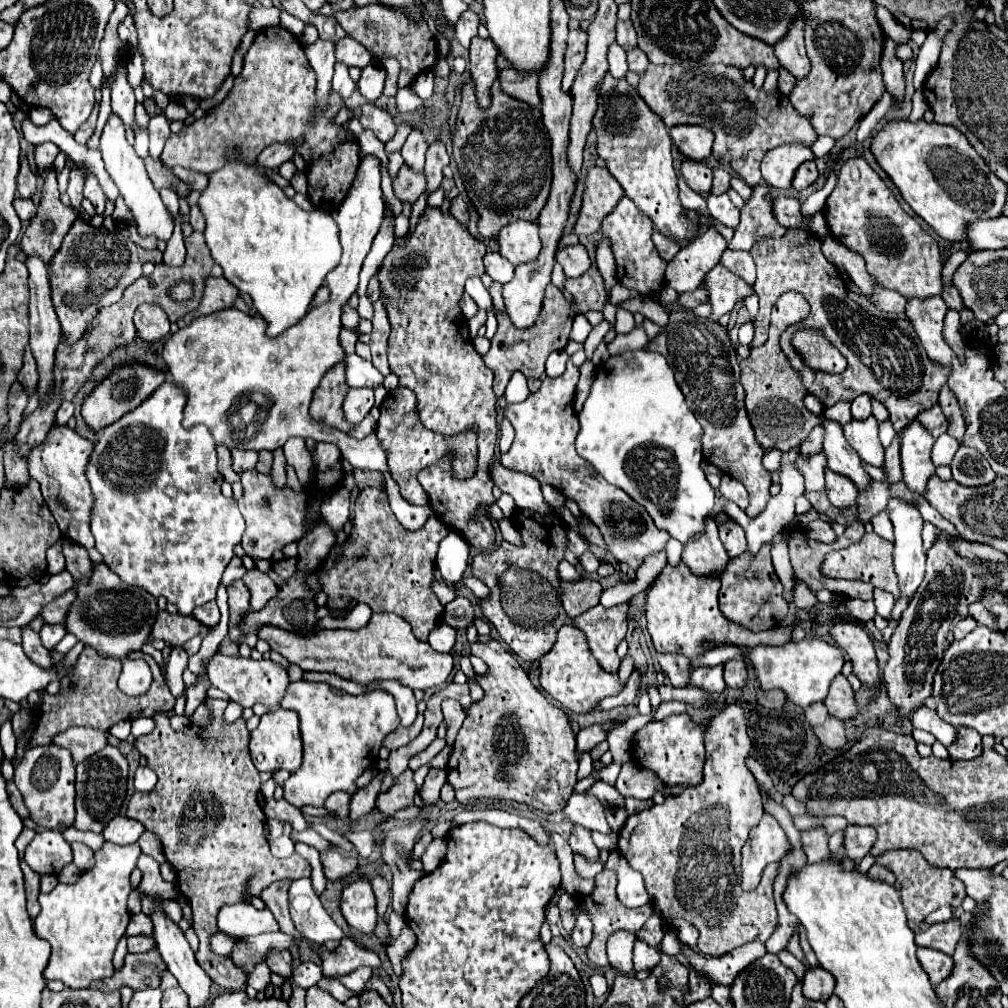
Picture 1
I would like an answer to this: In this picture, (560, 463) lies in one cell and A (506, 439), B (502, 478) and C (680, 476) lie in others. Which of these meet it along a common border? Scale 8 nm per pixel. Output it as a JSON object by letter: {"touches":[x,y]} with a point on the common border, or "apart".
{"A":{"touches":[513,434]},"B":{"touches":[520,472]},"C":{"touches":[615,484]}}

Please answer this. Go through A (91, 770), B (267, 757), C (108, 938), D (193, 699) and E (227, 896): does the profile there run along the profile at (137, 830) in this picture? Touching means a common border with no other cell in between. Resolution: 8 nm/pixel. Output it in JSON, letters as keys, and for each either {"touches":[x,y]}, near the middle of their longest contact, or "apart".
{"A":{"touches":[108,822]},"B":"apart","C":{"touches":[120,844]},"D":"apart","E":{"touches":[137,820]}}

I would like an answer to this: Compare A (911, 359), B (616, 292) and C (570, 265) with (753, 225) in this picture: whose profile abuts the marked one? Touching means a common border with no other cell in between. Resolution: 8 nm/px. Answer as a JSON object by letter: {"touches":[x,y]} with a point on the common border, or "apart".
{"A":{"touches":[768,237]},"B":"apart","C":"apart"}

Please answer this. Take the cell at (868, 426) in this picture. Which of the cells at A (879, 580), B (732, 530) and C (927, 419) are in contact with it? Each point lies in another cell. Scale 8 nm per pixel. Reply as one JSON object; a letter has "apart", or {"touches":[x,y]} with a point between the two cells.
{"A":"apart","B":"apart","C":"apart"}

